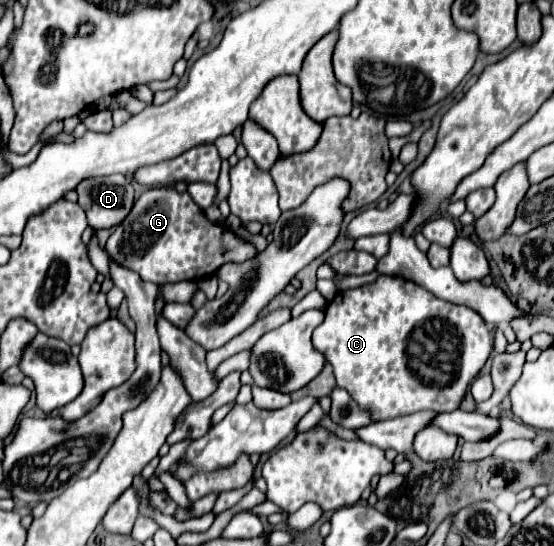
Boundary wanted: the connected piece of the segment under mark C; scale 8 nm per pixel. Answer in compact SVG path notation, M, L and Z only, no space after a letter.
M381 274L371 284L335 294L327 306L325 320L313 330L313 346L333 366L337 384L345 388L357 404L369 408L377 422L421 410L457 410L467 386L487 362L493 340L487 324L475 310L445 302L423 286L401 276Z

